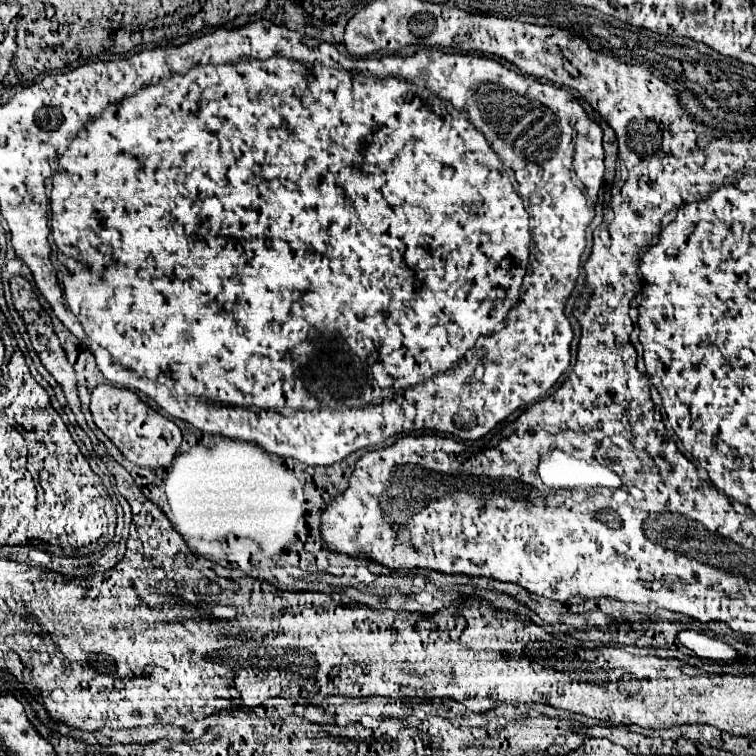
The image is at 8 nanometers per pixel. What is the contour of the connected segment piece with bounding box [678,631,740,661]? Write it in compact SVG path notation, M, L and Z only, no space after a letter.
M682 631L678 635L680 643L686 645L690 651L694 651L696 657L712 659L712 661L734 661L740 653L734 651L730 645L726 645L720 639L712 639L708 635L696 633L696 631Z

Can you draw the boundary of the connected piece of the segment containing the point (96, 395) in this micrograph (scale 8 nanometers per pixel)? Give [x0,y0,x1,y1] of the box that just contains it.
[90,385,182,467]

